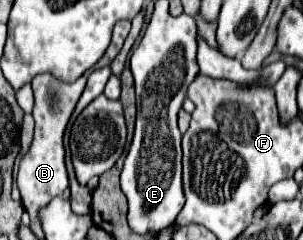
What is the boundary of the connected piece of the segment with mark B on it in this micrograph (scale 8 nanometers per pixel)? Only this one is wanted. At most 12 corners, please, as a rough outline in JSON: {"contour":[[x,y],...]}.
{"contour":[[37,75],[35,135],[19,163],[27,213],[67,187],[63,131],[87,83]]}

